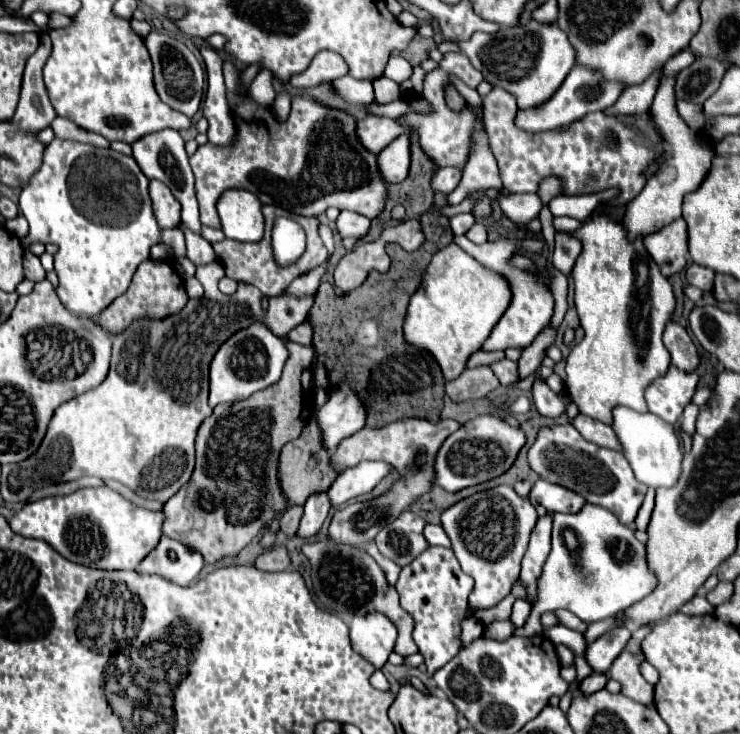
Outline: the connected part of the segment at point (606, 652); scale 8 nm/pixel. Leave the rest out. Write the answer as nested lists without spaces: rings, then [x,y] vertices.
[[[617,627],[603,633],[597,641],[593,641],[587,647],[587,661],[593,667],[593,671],[607,673],[613,659],[617,659],[617,655],[625,649],[629,639],[631,639],[631,631],[627,627]]]

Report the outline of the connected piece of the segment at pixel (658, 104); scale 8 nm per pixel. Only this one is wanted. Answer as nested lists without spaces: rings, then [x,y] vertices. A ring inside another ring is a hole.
[[[671,75],[665,79],[665,83],[659,85],[655,101],[651,105],[655,123],[657,123],[657,127],[661,127],[661,133],[665,135],[665,141],[669,143],[669,149],[673,149],[673,151],[669,151],[669,159],[665,159],[661,163],[657,173],[643,187],[643,191],[627,205],[627,211],[625,211],[625,217],[621,223],[627,229],[629,241],[633,241],[637,237],[647,237],[647,235],[659,231],[661,227],[669,225],[671,221],[679,219],[683,197],[687,193],[695,191],[703,183],[703,179],[707,177],[707,173],[711,169],[711,159],[715,157],[715,151],[705,145],[699,145],[695,135],[691,133],[691,129],[685,127],[685,123],[681,123],[681,117],[677,117],[675,99],[673,99],[675,79],[677,79],[677,75]]]

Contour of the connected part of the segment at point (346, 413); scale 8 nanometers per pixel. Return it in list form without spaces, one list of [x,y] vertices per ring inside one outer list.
[[[341,381],[329,401],[317,409],[317,419],[323,429],[323,445],[331,453],[337,445],[365,427],[365,403],[357,399],[357,393],[349,383]]]

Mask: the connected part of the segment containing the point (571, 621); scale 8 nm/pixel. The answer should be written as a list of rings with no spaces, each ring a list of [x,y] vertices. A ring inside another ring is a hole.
[[[555,611],[555,615],[559,615],[561,623],[565,623],[569,629],[575,629],[579,633],[585,633],[587,631],[587,625],[581,619],[577,619],[573,613],[569,613],[569,611]]]

